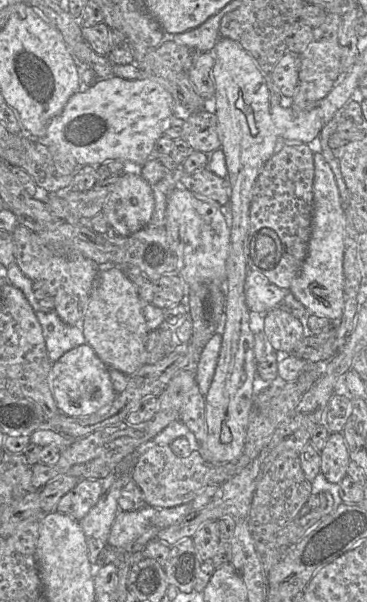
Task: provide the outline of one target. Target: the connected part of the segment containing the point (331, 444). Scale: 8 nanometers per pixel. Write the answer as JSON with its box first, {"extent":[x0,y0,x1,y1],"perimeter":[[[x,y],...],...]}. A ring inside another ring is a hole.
{"extent":[320,433,350,485],"perimeter":[[[330,433],[320,455],[320,473],[328,483],[339,485],[347,476],[350,463],[348,447],[342,433]]]}

